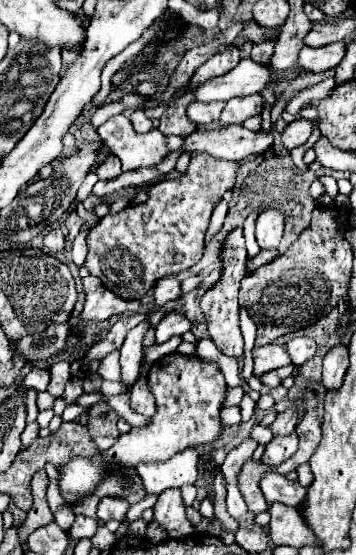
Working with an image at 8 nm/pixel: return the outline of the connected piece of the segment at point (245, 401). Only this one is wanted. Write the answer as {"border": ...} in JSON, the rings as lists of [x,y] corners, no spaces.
{"border":[[[244,394],[239,406],[241,410],[241,422],[248,422],[255,413],[256,402],[254,402],[249,396],[246,396],[246,394]]]}

